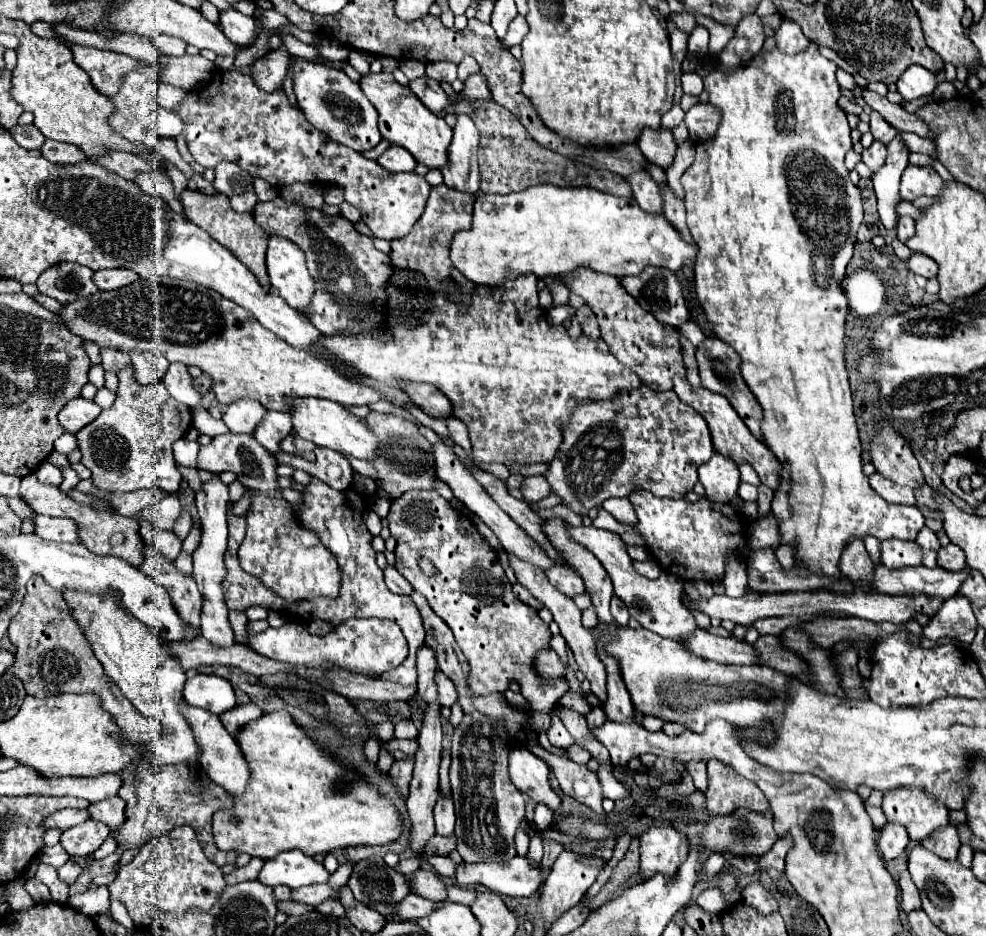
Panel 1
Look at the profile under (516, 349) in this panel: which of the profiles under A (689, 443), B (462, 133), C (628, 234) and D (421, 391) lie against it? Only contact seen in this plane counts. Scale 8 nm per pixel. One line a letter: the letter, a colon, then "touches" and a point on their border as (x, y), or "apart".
A: touches (577, 406)
B: touches (458, 189)
C: touches (459, 230)
D: touches (437, 389)

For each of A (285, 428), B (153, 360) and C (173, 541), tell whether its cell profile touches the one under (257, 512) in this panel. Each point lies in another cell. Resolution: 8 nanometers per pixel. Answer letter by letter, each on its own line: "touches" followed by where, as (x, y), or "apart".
A: touches (262, 446)
B: apart
C: apart

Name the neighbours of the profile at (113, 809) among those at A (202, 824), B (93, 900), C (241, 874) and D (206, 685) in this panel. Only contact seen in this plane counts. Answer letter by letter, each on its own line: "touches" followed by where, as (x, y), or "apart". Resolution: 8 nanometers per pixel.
A: touches (124, 809)
B: apart
C: apart
D: apart

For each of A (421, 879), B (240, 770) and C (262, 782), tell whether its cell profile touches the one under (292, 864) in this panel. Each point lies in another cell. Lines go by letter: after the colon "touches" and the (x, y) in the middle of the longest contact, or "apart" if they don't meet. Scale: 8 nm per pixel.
A: apart
B: apart
C: touches (290, 849)

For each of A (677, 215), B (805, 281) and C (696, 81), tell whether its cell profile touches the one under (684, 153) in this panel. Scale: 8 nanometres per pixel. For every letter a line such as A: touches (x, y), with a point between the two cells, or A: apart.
A: touches (673, 193)
B: touches (684, 171)
C: apart

